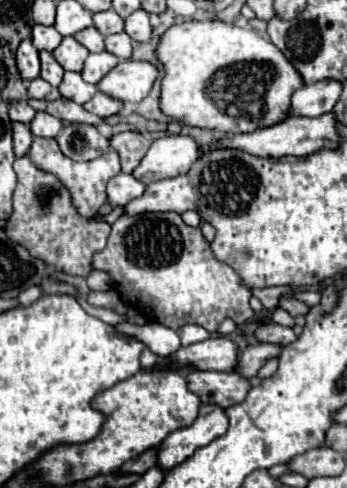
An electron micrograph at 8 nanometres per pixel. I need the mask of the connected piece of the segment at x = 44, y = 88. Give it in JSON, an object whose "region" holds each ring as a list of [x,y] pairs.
{"region":[[[35,78],[29,86],[29,98],[37,98],[37,100],[59,100],[61,94],[55,86],[51,86],[49,82],[45,82],[43,78]]]}

